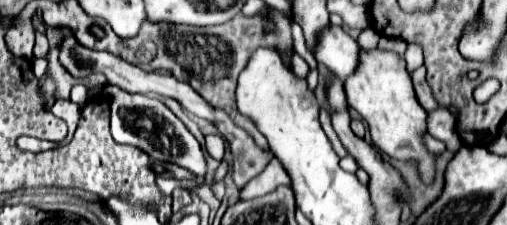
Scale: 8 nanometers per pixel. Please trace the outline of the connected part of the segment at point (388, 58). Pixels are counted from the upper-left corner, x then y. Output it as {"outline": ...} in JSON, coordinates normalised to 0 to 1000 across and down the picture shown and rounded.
{"outline":[[[710,213],[706,249],[710,267],[702,311],[679,364],[690,480],[698,480],[726,542],[734,631],[746,667],[785,711],[824,711],[828,782],[840,818],[848,818],[856,782],[856,693],[840,667],[832,631],[832,596],[840,587],[840,489],[821,444],[797,258],[781,231],[765,231],[753,213]]]}

